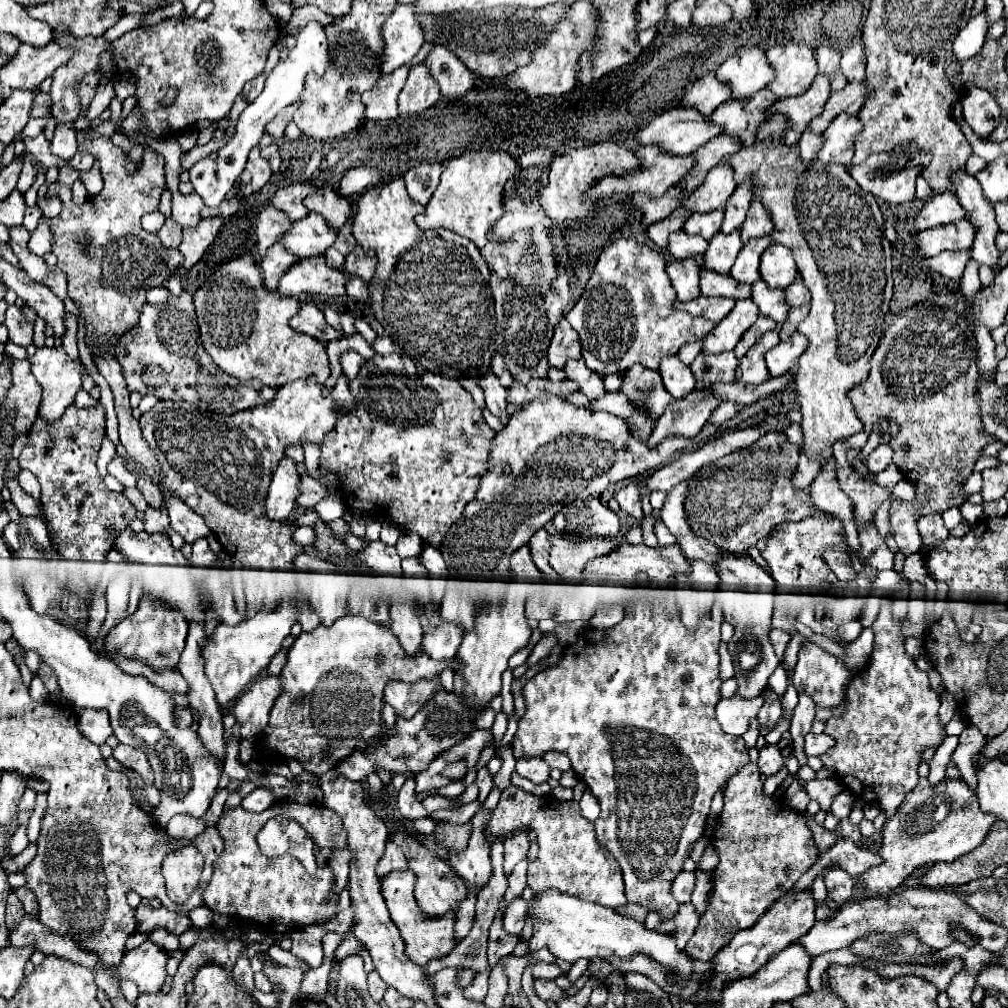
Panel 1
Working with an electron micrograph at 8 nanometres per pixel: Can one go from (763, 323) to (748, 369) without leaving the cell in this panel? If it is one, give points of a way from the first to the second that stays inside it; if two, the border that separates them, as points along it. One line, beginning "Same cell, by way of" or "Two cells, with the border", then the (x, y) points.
Two cells, with the border (739, 360), (742, 360), (744, 358), (744, 355), (746, 355), (746, 353), (767, 332), (773, 331), (777, 326)

